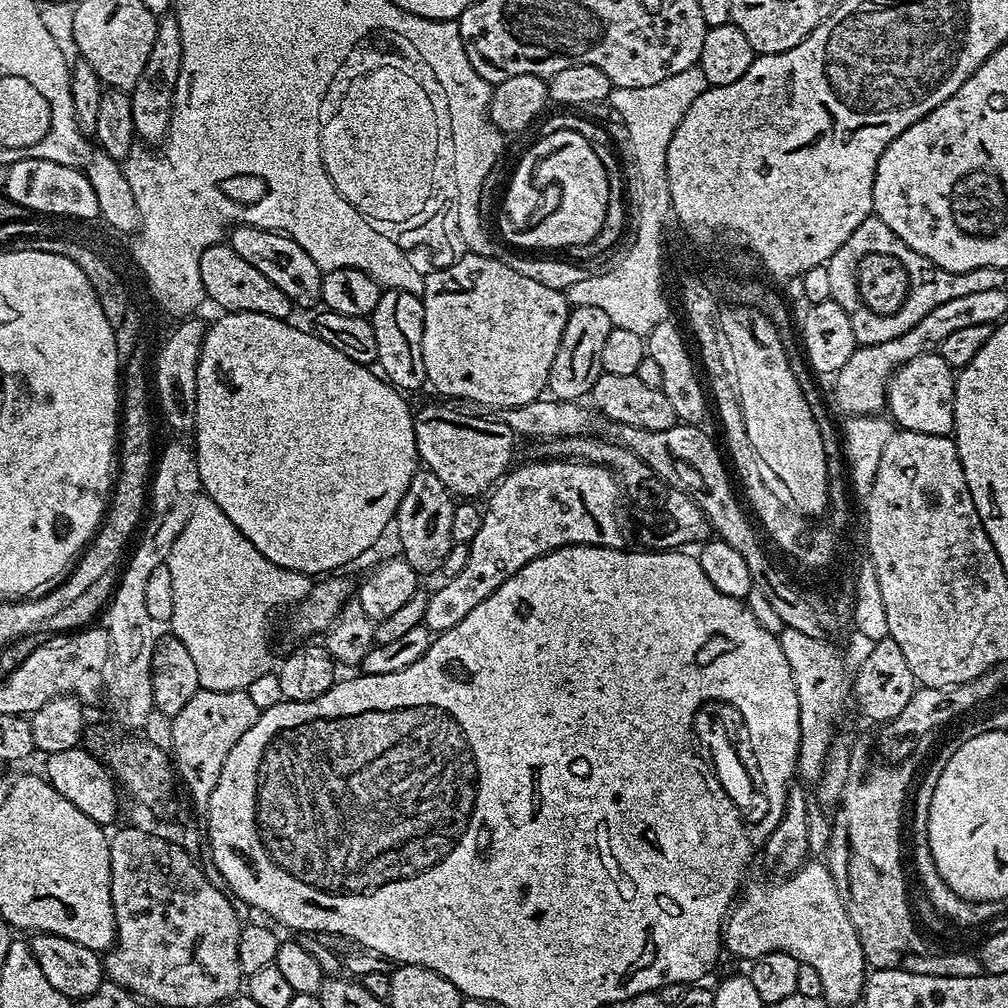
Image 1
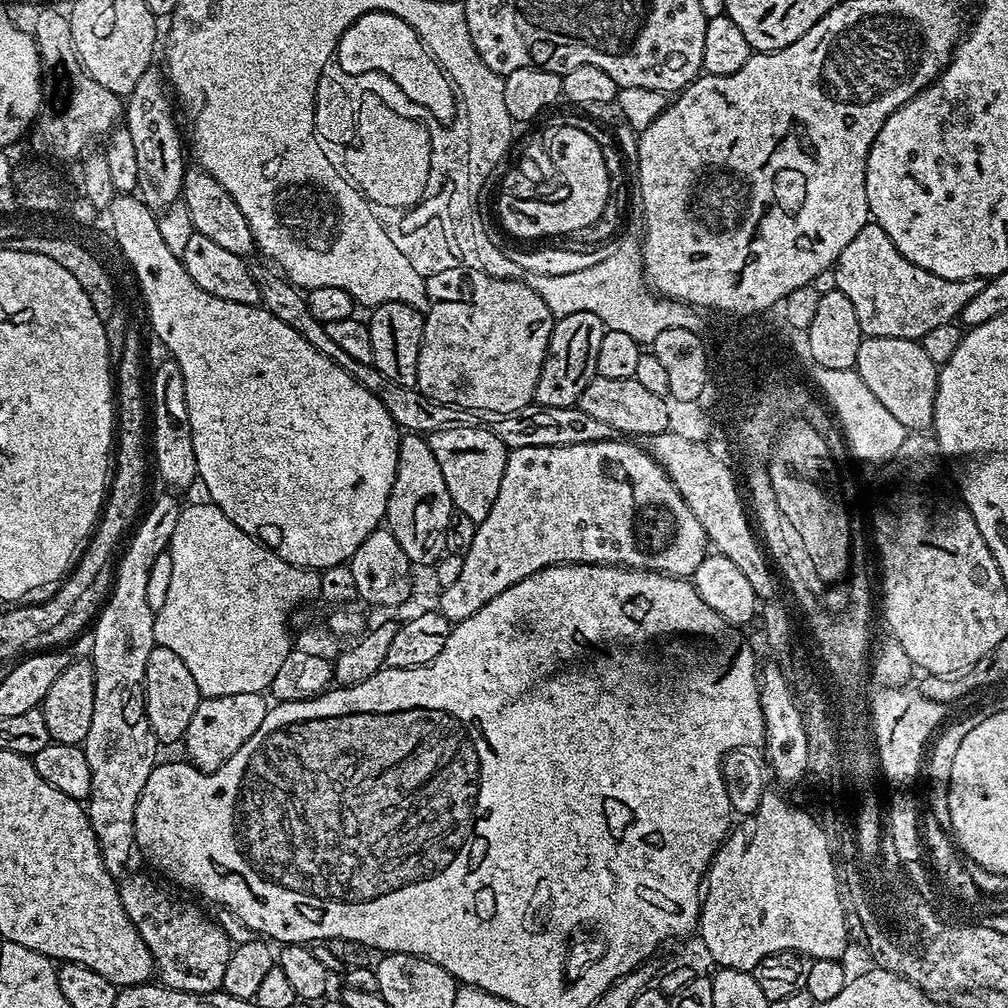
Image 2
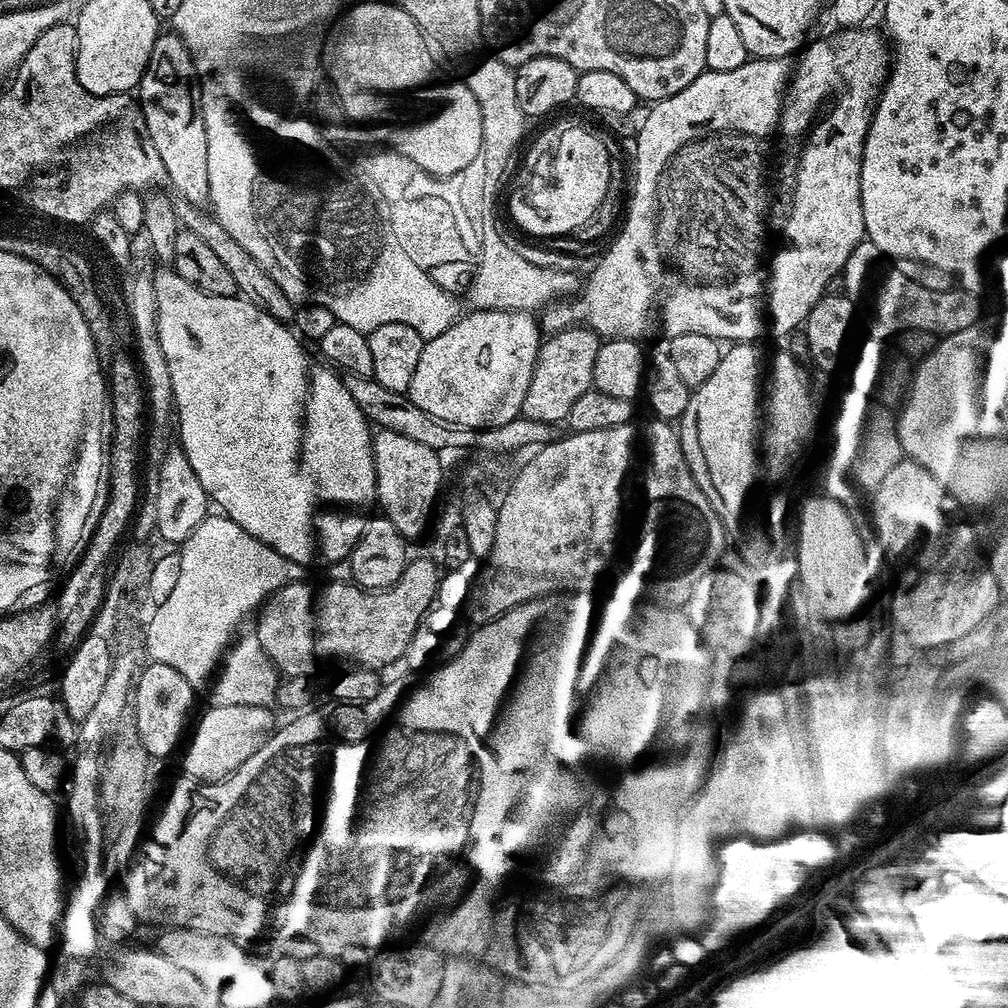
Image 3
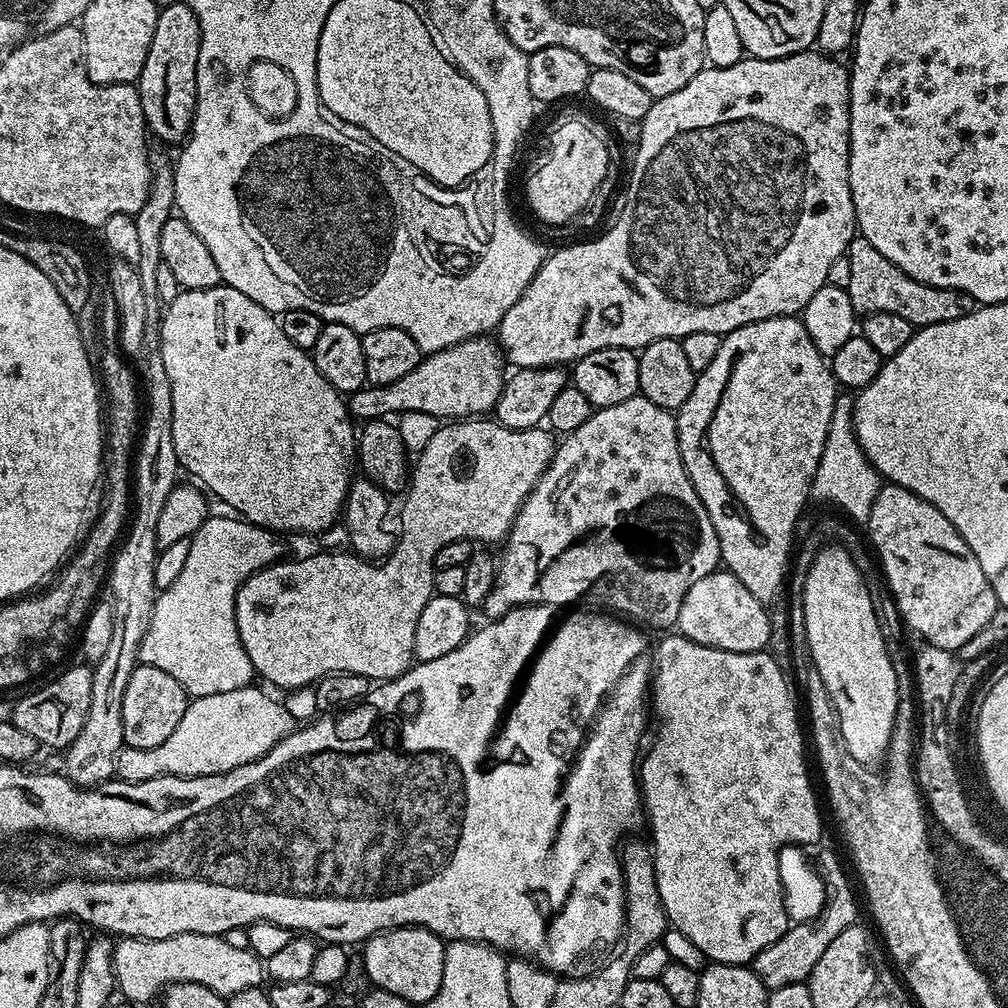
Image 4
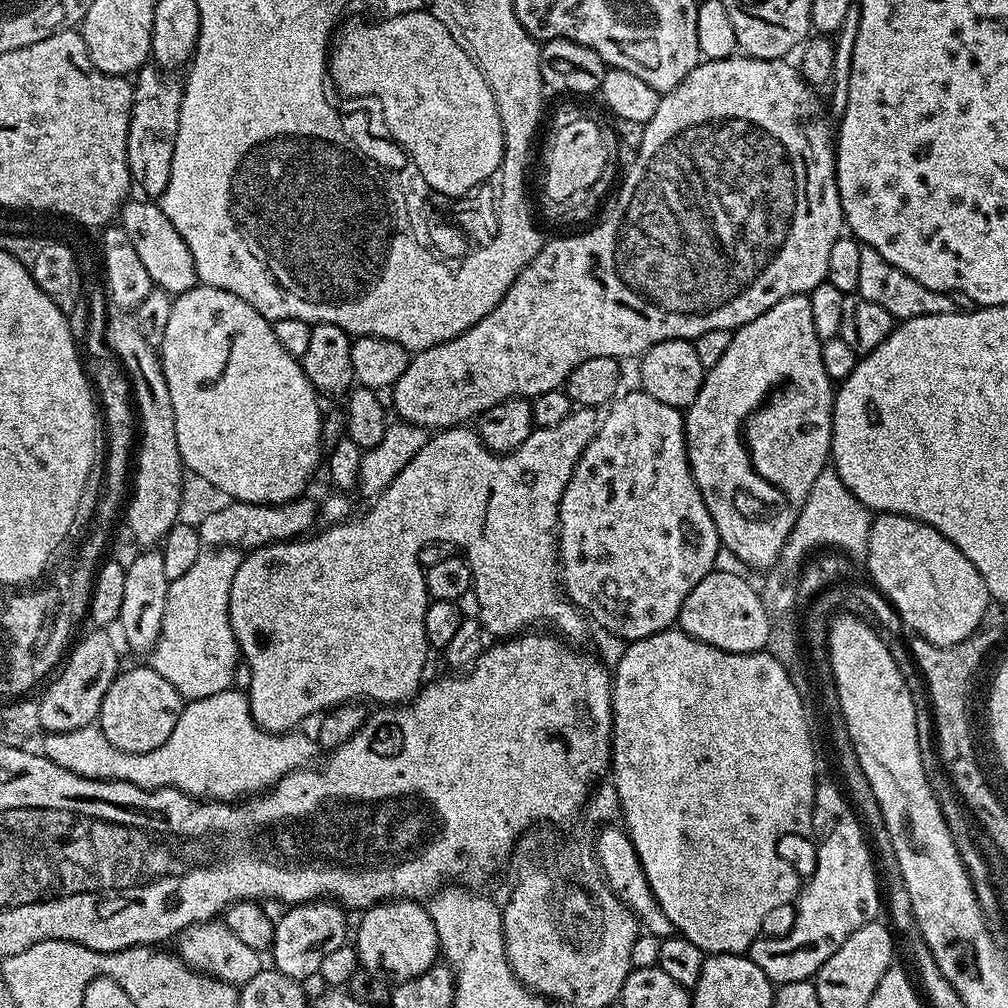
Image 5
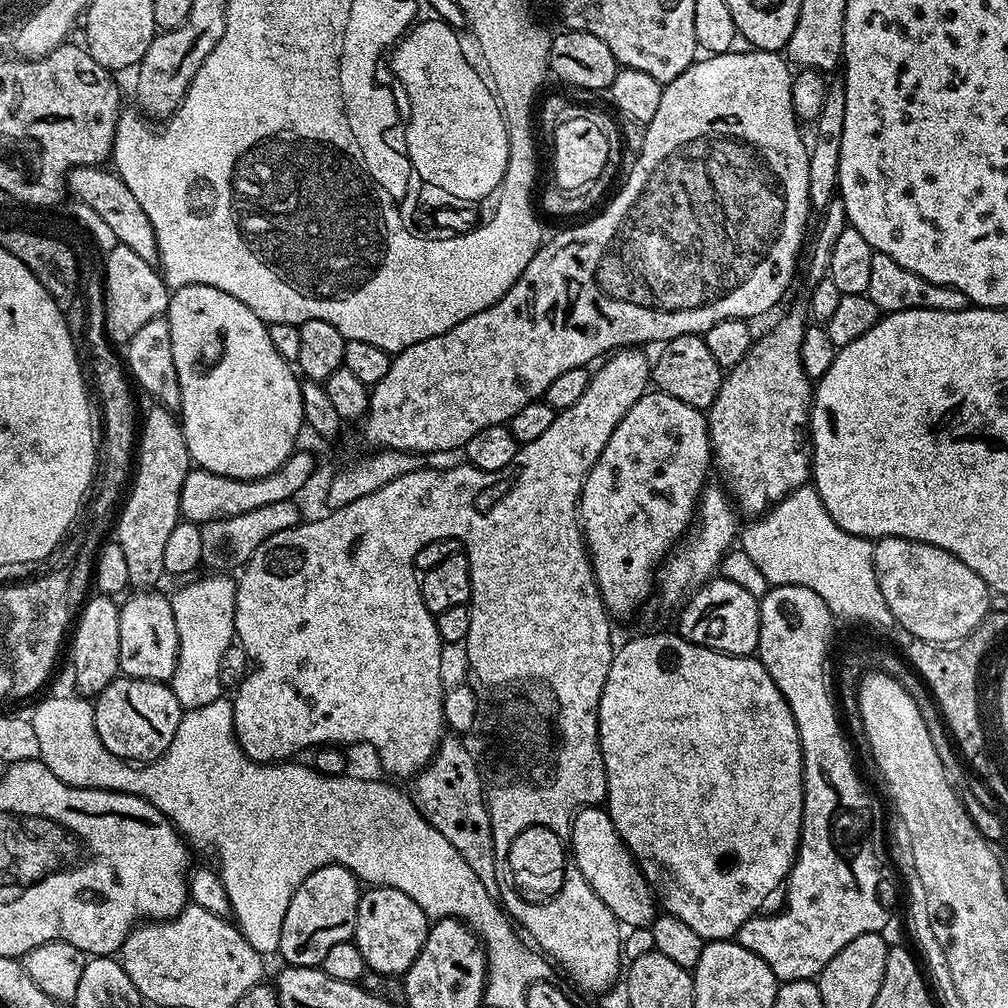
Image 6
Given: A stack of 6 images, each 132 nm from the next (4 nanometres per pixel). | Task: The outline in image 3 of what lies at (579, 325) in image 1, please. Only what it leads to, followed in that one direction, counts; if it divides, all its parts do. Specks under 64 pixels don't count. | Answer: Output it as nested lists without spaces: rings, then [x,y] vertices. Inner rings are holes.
[[[583,326],[563,328],[561,332],[551,333],[541,343],[534,374],[520,407],[521,413],[531,420],[542,420],[551,424],[557,422],[556,420],[567,421],[570,406],[574,406],[575,399],[592,387],[594,358],[598,356],[601,343],[599,332]]]

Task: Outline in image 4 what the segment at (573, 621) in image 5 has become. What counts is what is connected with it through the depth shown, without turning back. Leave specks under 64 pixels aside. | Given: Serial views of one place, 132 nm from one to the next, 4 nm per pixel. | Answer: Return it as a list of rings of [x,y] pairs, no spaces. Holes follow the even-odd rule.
[[[494,418],[441,423],[410,468],[398,527],[402,552],[412,554],[422,566],[433,564],[434,554],[455,540],[481,540],[484,546],[507,540],[518,510],[548,469],[557,443],[544,426],[507,428]],[[320,550],[317,556],[308,556],[305,560],[291,560],[285,558],[277,563],[269,564],[268,567],[258,570],[253,576],[247,576],[236,591],[234,601],[234,615],[236,617],[236,629],[240,635],[242,646],[250,658],[252,667],[257,677],[265,676],[276,688],[304,688],[315,685],[316,681],[324,676],[331,676],[333,672],[349,672],[365,676],[369,682],[383,682],[392,680],[395,676],[400,676],[407,672],[413,663],[412,650],[406,648],[368,648],[368,598],[366,598],[366,580],[368,580],[368,563],[364,557],[353,554],[351,551],[332,552]]]

